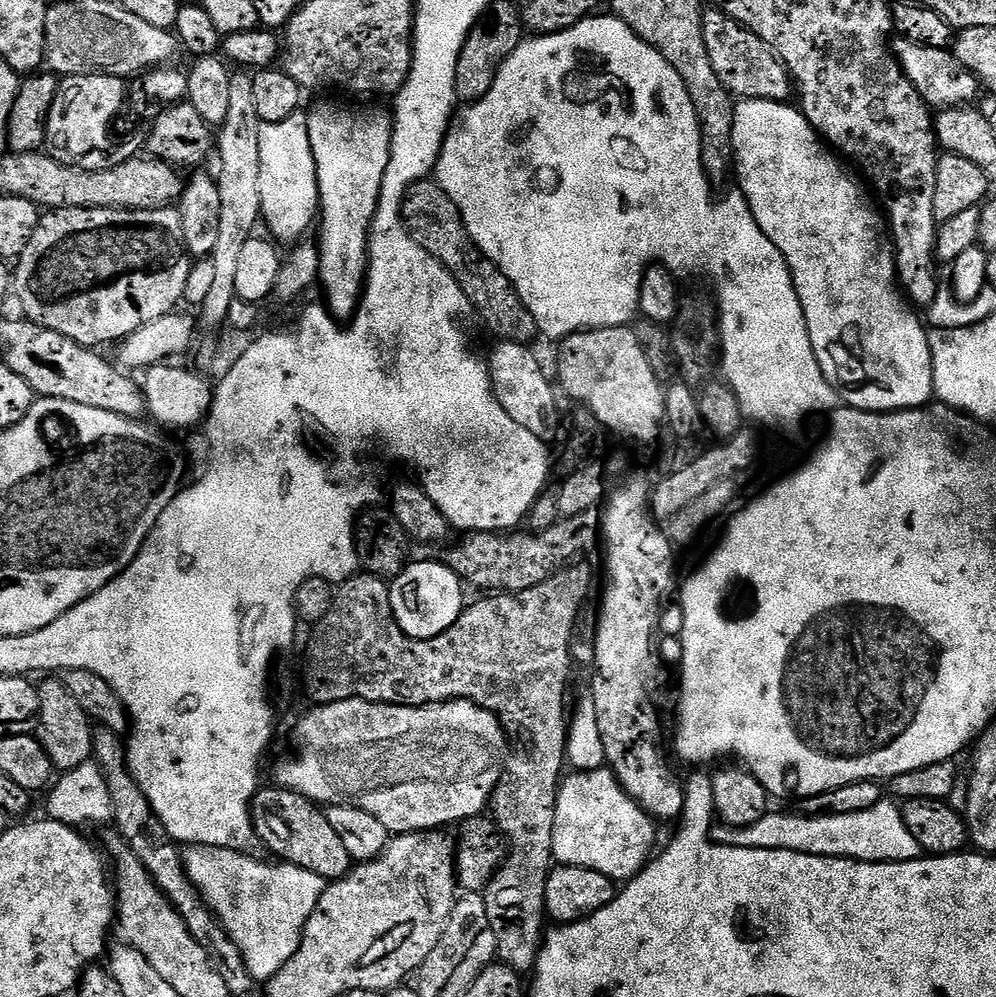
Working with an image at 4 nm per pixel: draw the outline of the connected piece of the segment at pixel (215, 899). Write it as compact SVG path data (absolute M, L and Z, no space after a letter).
M189 844L183 849L182 855L188 877L200 891L204 903L216 913L217 920L227 930L228 937L232 939L234 946L238 946L253 981L272 980L274 974L278 974L278 970L282 970L282 966L286 966L290 958L294 958L304 937L306 922L318 906L318 898L322 898L326 881L310 870L302 870L287 862L263 864L265 862L263 859L218 846Z

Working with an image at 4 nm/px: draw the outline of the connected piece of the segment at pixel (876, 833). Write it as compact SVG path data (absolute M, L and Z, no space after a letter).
M885 798L870 806L870 810L837 816L806 816L795 811L792 813L770 810L761 820L754 822L754 826L731 828L717 823L713 827L711 838L716 844L729 844L739 848L794 850L811 856L839 856L841 860L864 860L867 864L917 859L922 849L915 842L904 844L906 829L903 823L894 819L894 804L892 808L891 802L893 803L891 799Z

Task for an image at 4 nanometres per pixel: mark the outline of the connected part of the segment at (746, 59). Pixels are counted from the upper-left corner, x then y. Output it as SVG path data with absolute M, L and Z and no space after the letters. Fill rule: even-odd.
M709 7L702 18L702 38L706 38L706 54L714 65L718 82L726 86L733 97L740 100L779 100L781 102L793 95L794 81L786 66L778 59L772 48L758 34L754 34L737 20L731 20L719 8Z

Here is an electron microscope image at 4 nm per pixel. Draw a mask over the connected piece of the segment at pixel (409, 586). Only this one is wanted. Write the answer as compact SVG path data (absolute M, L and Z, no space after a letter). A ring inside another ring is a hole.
M432 560L409 563L408 567L391 581L390 602L398 626L410 638L435 641L436 636L451 633L454 622L466 607L465 585L456 571L447 563L435 564Z

